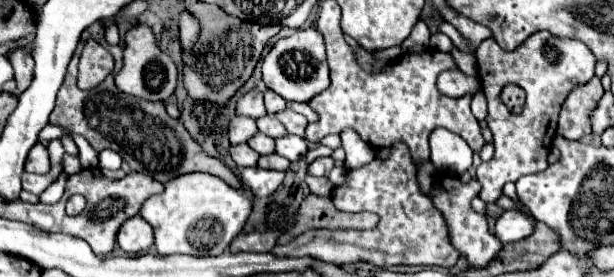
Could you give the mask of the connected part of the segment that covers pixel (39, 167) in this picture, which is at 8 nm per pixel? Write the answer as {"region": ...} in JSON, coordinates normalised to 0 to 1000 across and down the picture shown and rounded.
{"region":[[[59,516],[46,567],[42,567],[42,596],[39,610],[46,625],[62,625],[62,632],[72,632],[81,617],[81,574],[78,574],[78,538],[68,523],[68,516]]]}

